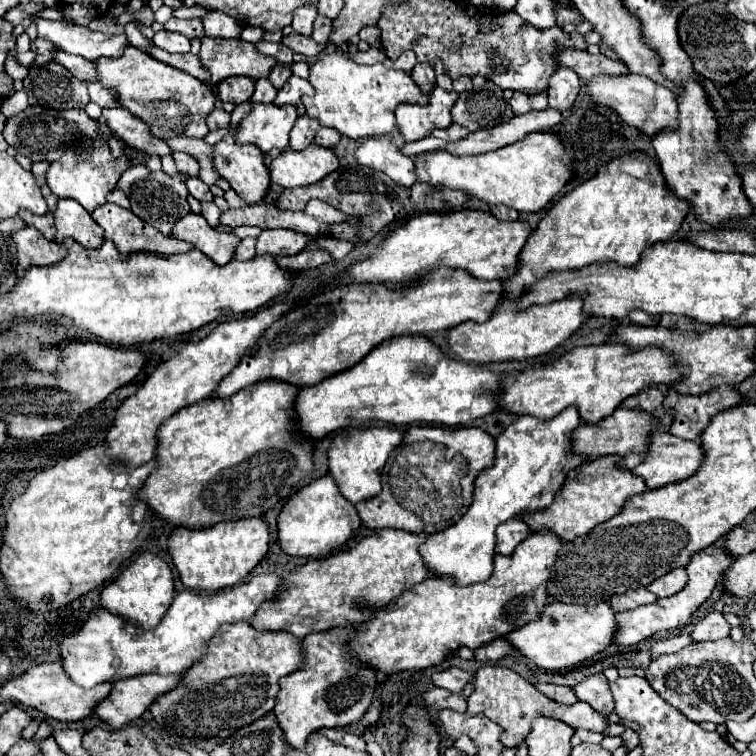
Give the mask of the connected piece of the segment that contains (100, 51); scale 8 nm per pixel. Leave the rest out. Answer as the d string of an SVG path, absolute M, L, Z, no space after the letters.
M35 19L39 37L45 37L59 45L63 51L81 55L89 61L97 61L99 57L121 57L123 49L129 45L127 35L111 35L101 31L91 31L87 27L69 25L65 21L47 21Z

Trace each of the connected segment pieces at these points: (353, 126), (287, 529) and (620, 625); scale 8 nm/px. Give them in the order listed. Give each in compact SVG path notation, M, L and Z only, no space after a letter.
M343 53L323 55L311 65L309 83L315 87L313 97L305 97L301 103L309 117L317 119L323 127L335 127L349 139L381 137L395 129L395 107L401 103L427 105L429 97L417 89L411 75L405 71L387 69L383 63L357 65Z
M325 475L311 481L283 505L277 517L277 543L293 557L325 557L333 549L341 547L357 529L361 521L355 505L351 505L337 489L335 481Z
M709 545L707 549L701 549L697 553L693 553L693 559L687 565L687 573L689 573L689 581L687 585L667 597L667 599L659 599L651 605L643 605L641 609L631 609L631 611L623 611L615 615L617 621L617 631L613 635L613 643L617 645L637 645L643 639L659 633L659 631L671 631L675 627L681 627L689 621L689 617L699 609L699 605L713 593L717 581L723 577L723 571L733 563L733 555L723 547L723 545Z

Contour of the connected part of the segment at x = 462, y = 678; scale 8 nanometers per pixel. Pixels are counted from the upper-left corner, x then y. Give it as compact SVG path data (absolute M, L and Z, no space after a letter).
M449 667L445 671L439 671L433 675L433 683L437 687L449 689L451 693L461 693L461 689L471 681L471 675L459 667Z

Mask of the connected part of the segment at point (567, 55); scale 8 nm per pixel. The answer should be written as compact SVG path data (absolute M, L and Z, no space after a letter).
M567 49L565 53L557 53L557 61L565 67L571 67L575 69L575 73L589 81L597 75L605 75L605 77L621 77L621 75L627 75L629 69L617 61L617 59L609 59L605 55L591 55L587 51L571 51Z

